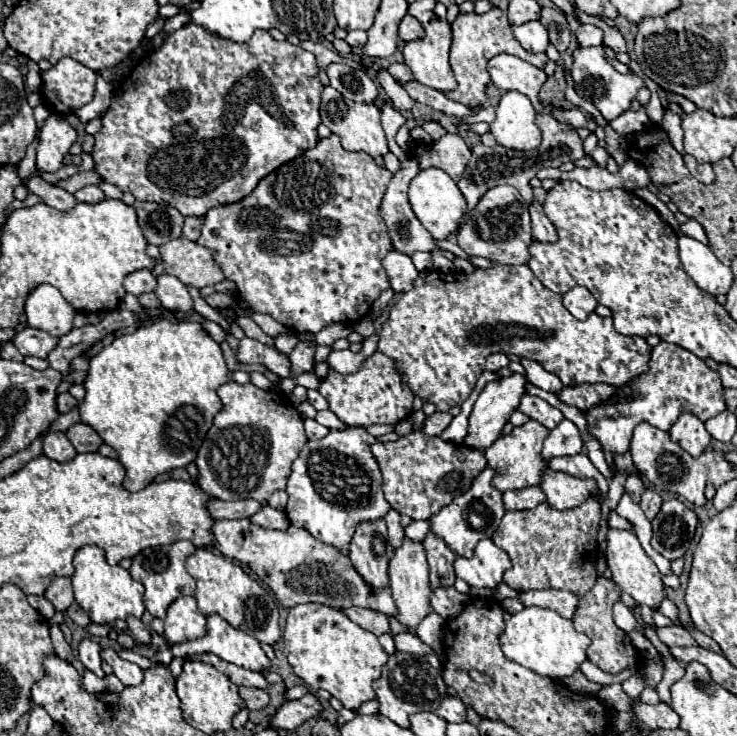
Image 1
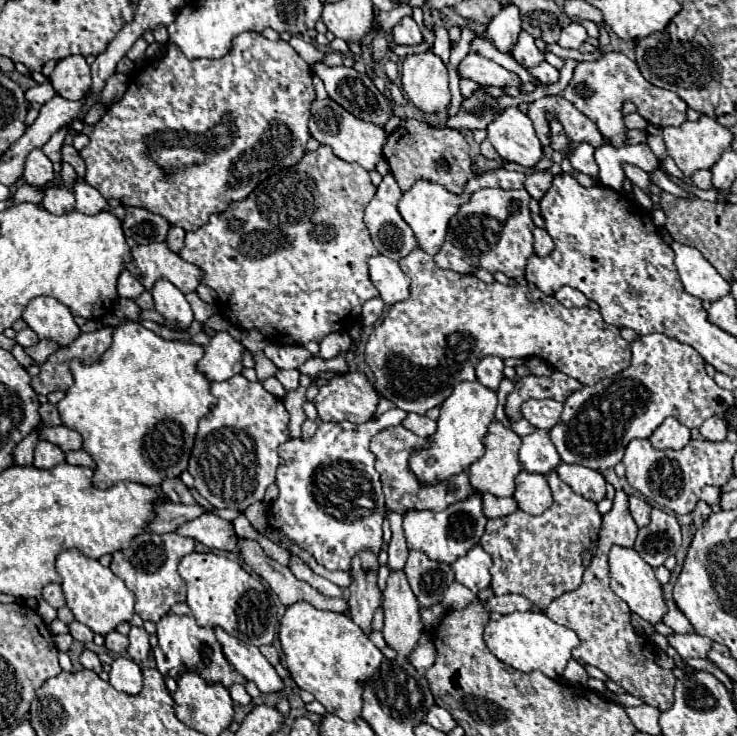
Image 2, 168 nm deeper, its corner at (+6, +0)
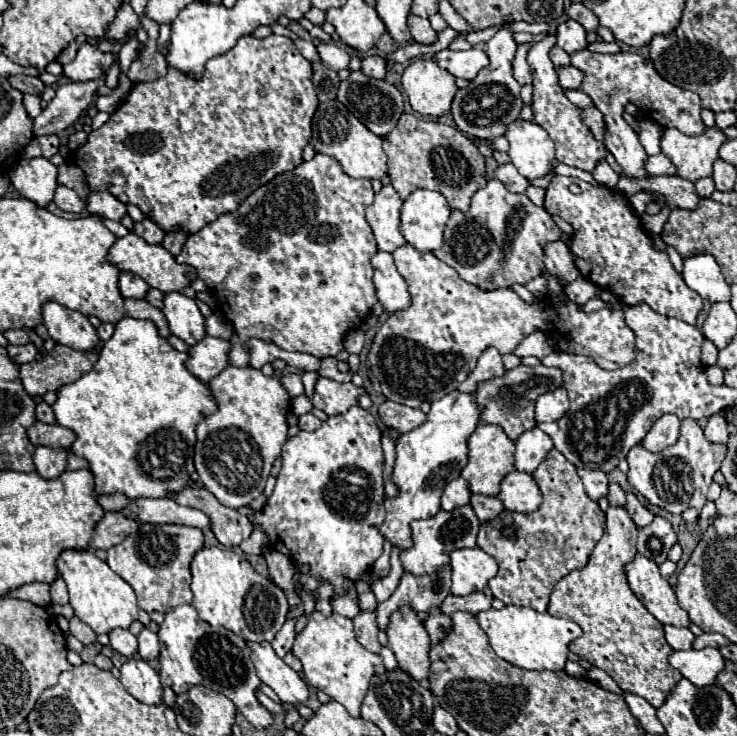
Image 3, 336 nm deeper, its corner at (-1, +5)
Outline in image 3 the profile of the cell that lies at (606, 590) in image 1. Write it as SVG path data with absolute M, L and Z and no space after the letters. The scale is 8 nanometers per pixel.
M610 506L606 510L606 530L604 530L602 538L598 540L596 548L592 550L588 564L582 570L570 572L568 576L564 576L554 586L554 590L550 594L548 612L552 616L558 616L558 618L568 618L568 620L576 622L582 628L584 634L578 640L570 642L570 652L574 652L576 656L588 660L592 666L602 668L608 676L614 678L614 682L618 682L622 692L642 696L654 708L660 708L662 702L666 700L666 694L682 678L682 674L668 664L668 656L674 650L664 638L662 624L646 610L646 606L634 596L634 592L628 586L624 566L630 564L634 560L634 556L636 556L636 536L638 536L638 528L634 526L632 518L626 514L626 508Z

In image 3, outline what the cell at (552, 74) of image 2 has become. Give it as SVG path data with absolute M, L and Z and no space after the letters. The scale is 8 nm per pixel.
M564 66L558 70L558 76L560 76L560 84L566 88L566 90L578 90L582 80L584 80L584 74L582 70L574 68L574 66Z

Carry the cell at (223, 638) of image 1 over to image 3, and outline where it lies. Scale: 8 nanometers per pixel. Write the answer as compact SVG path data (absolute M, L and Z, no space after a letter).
M248 642L252 648L252 662L258 670L258 676L264 684L268 684L282 702L286 704L302 704L308 700L306 682L284 664L282 658L276 656L268 642Z

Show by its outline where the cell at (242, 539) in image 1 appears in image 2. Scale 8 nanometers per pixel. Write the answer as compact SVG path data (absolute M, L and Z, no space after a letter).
M213 513L201 515L197 519L193 519L191 523L185 523L177 529L179 535L183 537L191 537L207 547L219 549L219 551L227 551L227 553L239 553L239 543L241 537L235 533L233 523L225 521Z

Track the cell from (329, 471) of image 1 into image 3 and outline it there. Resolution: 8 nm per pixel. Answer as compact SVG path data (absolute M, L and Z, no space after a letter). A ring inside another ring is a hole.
M352 406L352 408L350 408L348 412L344 412L344 414L330 416L330 418L322 424L322 428L318 428L316 432L298 432L294 438L290 438L290 440L282 446L282 470L280 470L280 474L278 474L276 488L274 488L272 496L268 498L268 502L264 504L264 508L258 510L258 512L252 516L252 524L254 524L254 528L260 528L260 530L264 530L264 532L268 534L268 542L270 542L270 546L272 546L274 550L286 554L286 556L294 562L294 576L292 576L292 580L294 580L294 590L296 590L296 594L298 594L300 590L308 590L314 598L318 598L320 580L330 582L332 592L334 592L332 600L338 598L338 596L344 596L350 588L354 588L358 594L370 590L370 586L362 580L362 576L364 576L366 572L370 572L370 568L372 568L372 564L376 562L376 558L382 554L382 544L384 544L384 538L382 538L382 534L380 534L380 530L378 530L378 526L382 524L382 518L384 518L384 514L386 514L386 512L384 512L384 506L382 506L382 502L384 502L382 468L384 468L384 452L382 452L382 446L380 446L380 430L378 430L378 426L376 426L374 416L372 416L370 412L366 412L366 410L362 410L360 406ZM302 566L308 566L308 572L306 572L306 574L300 572Z

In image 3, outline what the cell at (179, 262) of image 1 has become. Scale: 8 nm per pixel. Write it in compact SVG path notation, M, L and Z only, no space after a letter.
M130 232L124 238L118 238L110 246L110 250L106 254L106 260L110 264L114 264L120 272L132 272L132 274L140 276L142 280L146 280L146 284L150 288L158 288L164 294L168 294L168 292L180 292L182 288L186 288L196 278L196 270L192 266L178 264L174 260L174 256L168 250L164 250L160 244L150 246L150 244L142 242L142 238L138 238L134 232Z

